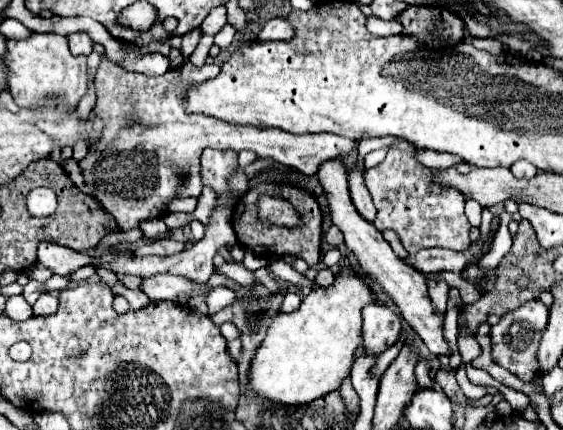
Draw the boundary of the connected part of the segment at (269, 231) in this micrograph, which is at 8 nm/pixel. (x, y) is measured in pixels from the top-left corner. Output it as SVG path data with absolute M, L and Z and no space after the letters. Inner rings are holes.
M257 185L255 189L251 189L249 193L245 193L235 209L233 209L233 229L235 229L235 235L237 235L237 241L241 247L245 249L274 249L279 255L295 255L295 257L301 257L309 267L317 265L319 261L319 245L321 245L321 211L319 211L319 205L315 201L313 195L309 195L307 191L299 189L299 187L293 187L293 185ZM261 195L273 195L273 197L283 197L285 201L289 201L295 211L299 213L301 217L301 225L295 227L295 229L288 229L287 227L280 227L277 225L271 225L263 223L259 219L259 213L257 213L257 201Z

